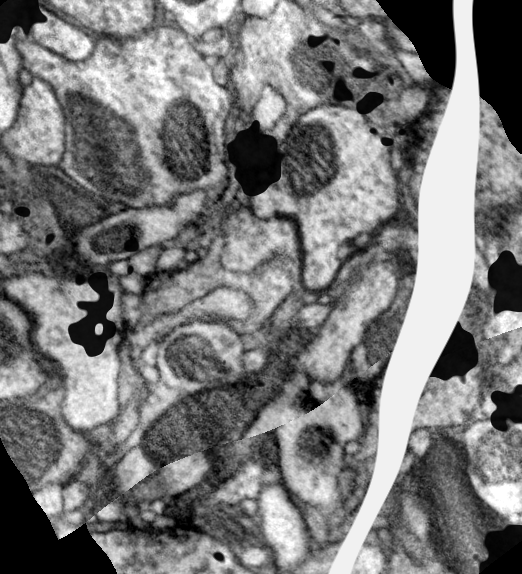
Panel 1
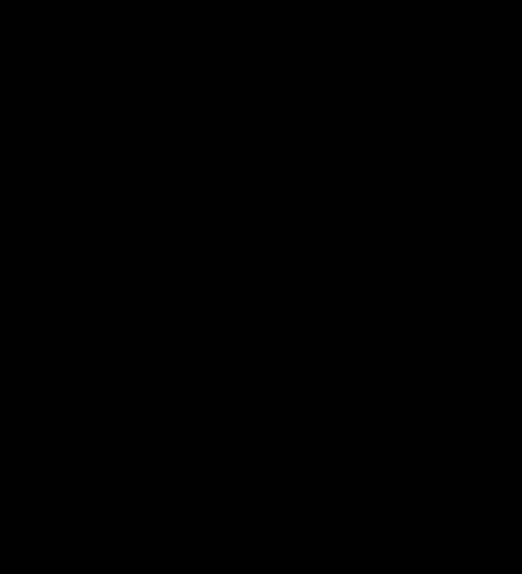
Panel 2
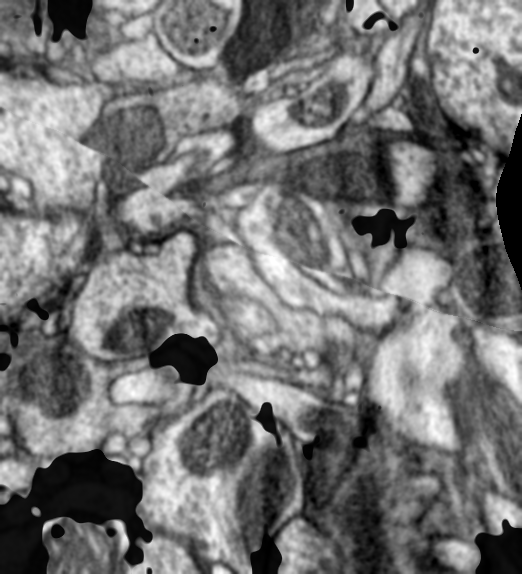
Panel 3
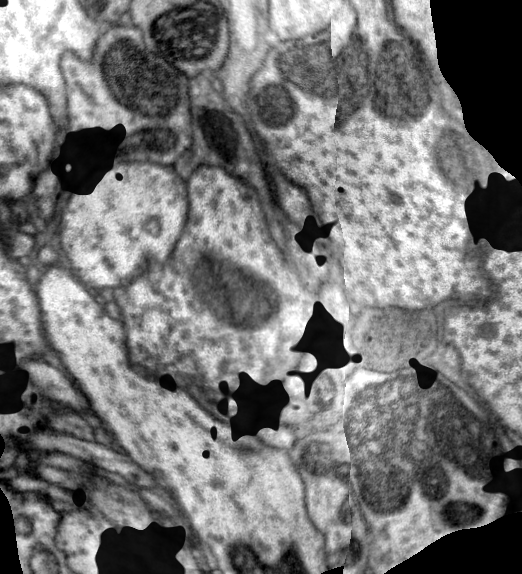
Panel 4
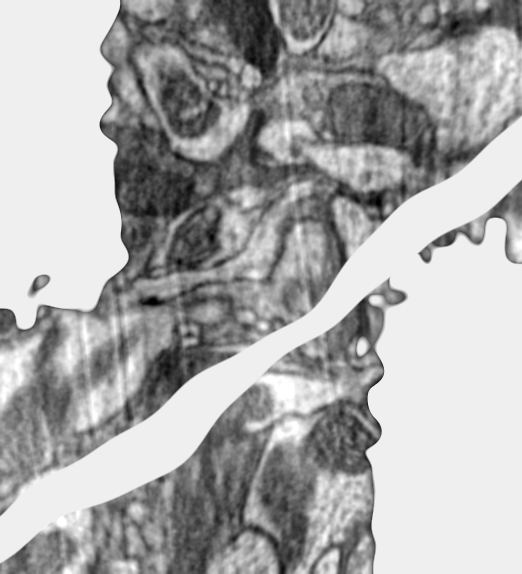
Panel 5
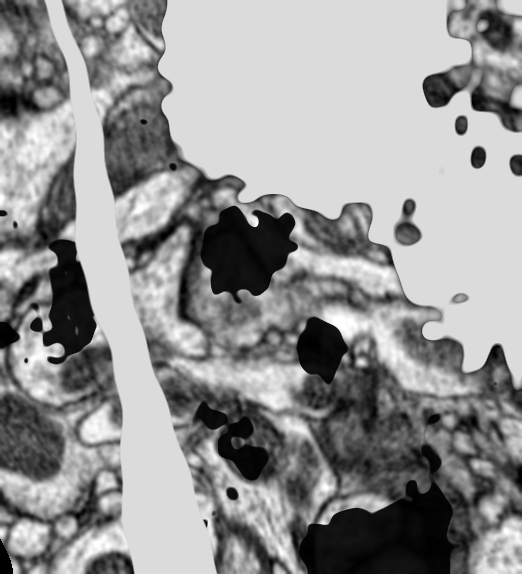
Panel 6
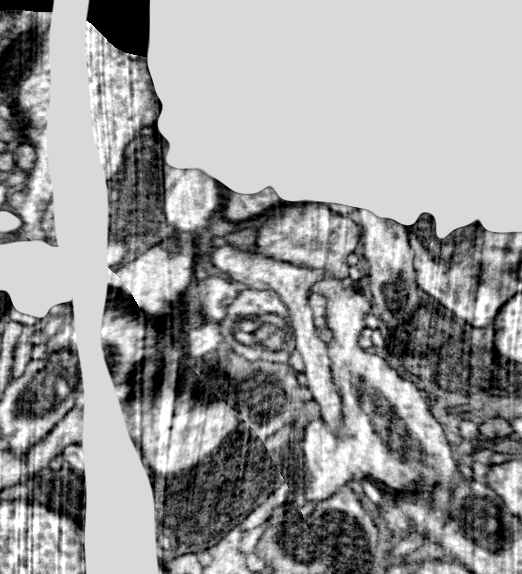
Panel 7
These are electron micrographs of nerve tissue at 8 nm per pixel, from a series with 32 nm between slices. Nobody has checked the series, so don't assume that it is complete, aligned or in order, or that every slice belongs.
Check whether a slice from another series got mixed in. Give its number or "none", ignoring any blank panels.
4

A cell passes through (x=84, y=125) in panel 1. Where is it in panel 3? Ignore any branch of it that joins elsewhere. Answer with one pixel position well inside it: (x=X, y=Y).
(x=225, y=479)

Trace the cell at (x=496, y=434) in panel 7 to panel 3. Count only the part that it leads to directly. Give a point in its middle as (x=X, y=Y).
(x=439, y=524)

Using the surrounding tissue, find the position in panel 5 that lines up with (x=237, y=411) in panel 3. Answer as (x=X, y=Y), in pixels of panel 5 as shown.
(x=331, y=415)

